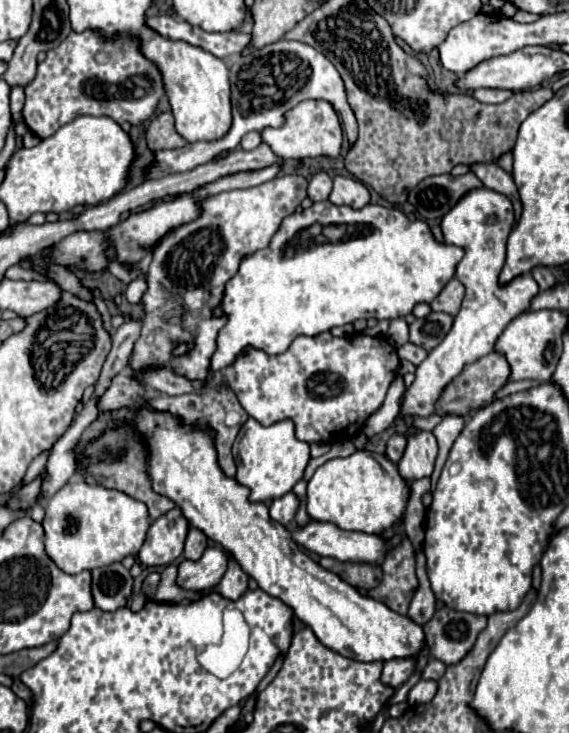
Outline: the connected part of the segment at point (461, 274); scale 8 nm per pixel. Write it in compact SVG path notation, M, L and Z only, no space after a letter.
M486 187L472 189L464 193L462 199L442 217L440 227L444 233L444 243L458 245L466 253L456 265L456 277L466 287L466 295L460 313L454 317L450 333L428 353L426 361L416 367L416 379L404 395L400 415L432 415L434 403L442 389L464 369L464 365L490 353L506 325L524 313L526 305L530 305L530 297L538 293L538 283L532 275L520 275L506 287L498 285L498 275L506 259L506 239L512 231L512 203L506 195L494 193Z

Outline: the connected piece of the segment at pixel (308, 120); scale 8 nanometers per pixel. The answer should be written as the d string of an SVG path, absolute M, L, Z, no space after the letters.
M302 101L290 113L286 113L286 125L280 129L264 129L262 139L264 143L278 153L284 161L290 159L306 159L306 157L330 157L336 159L342 149L342 125L340 117L332 109L328 101Z

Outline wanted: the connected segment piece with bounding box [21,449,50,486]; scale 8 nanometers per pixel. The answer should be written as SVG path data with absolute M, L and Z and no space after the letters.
M50 449L48 451L44 451L44 453L41 453L38 457L36 457L36 459L34 459L34 461L32 461L27 469L26 475L23 478L21 486L30 483L43 471L49 454Z

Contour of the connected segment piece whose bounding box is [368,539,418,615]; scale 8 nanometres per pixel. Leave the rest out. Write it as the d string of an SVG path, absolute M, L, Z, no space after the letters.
M406 539L402 541L402 545L398 545L398 549L390 549L386 561L382 563L384 579L378 587L370 589L368 595L376 601L386 603L392 611L406 615L412 595L418 587L414 567L416 567L414 549Z

